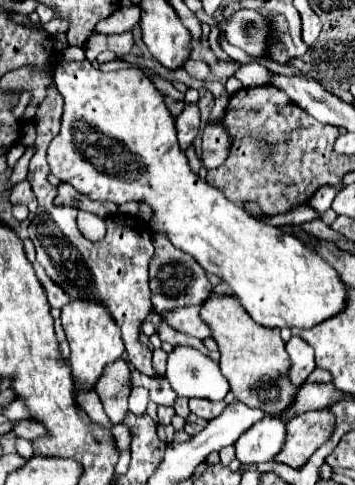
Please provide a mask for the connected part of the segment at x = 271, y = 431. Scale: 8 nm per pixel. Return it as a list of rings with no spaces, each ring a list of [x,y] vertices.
[[[262,419],[250,427],[250,431],[242,433],[242,437],[234,443],[236,459],[242,467],[252,463],[270,461],[286,441],[286,425],[280,419]]]

